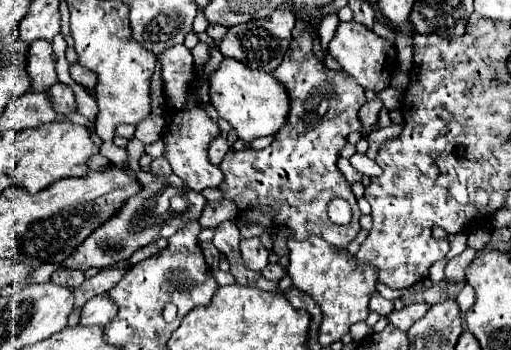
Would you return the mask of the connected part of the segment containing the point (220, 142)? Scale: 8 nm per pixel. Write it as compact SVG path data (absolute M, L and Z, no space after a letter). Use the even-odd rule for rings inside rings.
M225 136L213 140L211 146L209 146L209 162L213 162L215 166L219 166L221 160L225 158L227 150L229 150L229 144L227 144L227 138Z

